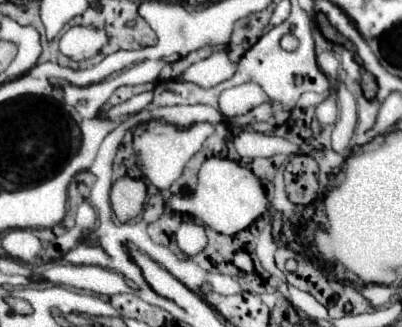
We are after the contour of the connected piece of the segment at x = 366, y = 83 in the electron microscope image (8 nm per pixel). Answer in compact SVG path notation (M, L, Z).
M362 72L362 90L364 90L364 96L366 96L368 100L374 100L374 98L376 98L378 84L376 84L376 80L372 78L372 74L368 74L368 72Z

